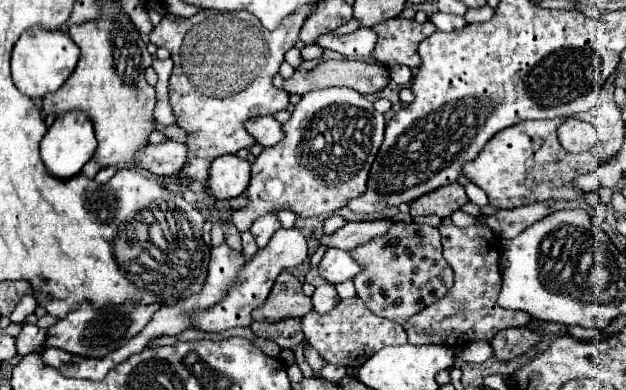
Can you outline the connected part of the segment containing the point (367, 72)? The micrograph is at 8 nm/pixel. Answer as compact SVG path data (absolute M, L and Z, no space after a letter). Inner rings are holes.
M330 59L330 61L322 61L318 63L312 71L296 71L290 79L286 79L284 83L284 91L288 93L298 93L304 95L312 89L326 89L326 87L350 87L362 95L368 93L378 93L382 91L390 81L388 69L378 65L378 63L366 63L366 61L352 61L352 59Z

